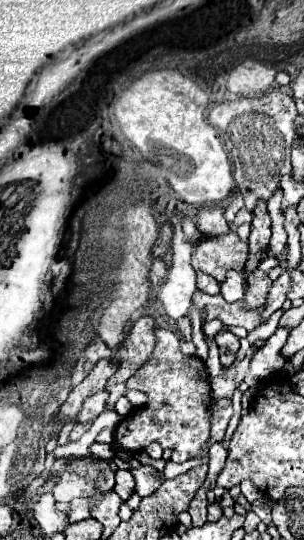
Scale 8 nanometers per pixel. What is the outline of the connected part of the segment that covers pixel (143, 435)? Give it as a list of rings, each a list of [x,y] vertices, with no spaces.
[[[155,330],[156,346],[152,356],[126,380],[126,388],[140,390],[148,396],[148,402],[134,408],[114,430],[114,448],[136,454],[150,442],[158,442],[162,448],[172,450],[174,462],[186,462],[190,458],[202,458],[208,452],[202,450],[210,436],[208,406],[212,402],[208,370],[196,356],[184,356],[178,348],[178,338],[170,330]]]

